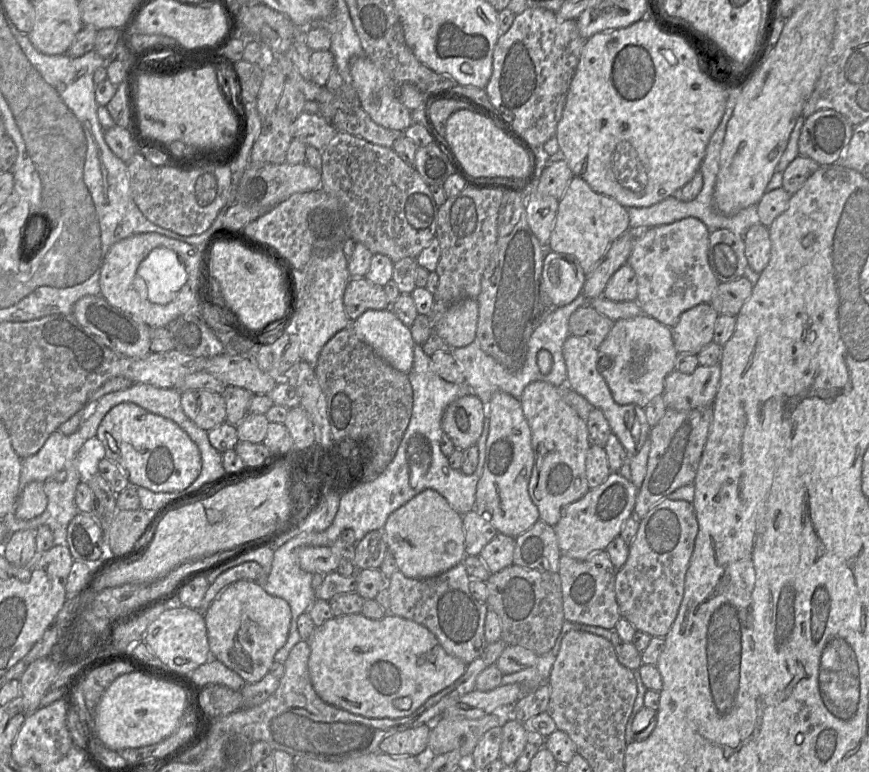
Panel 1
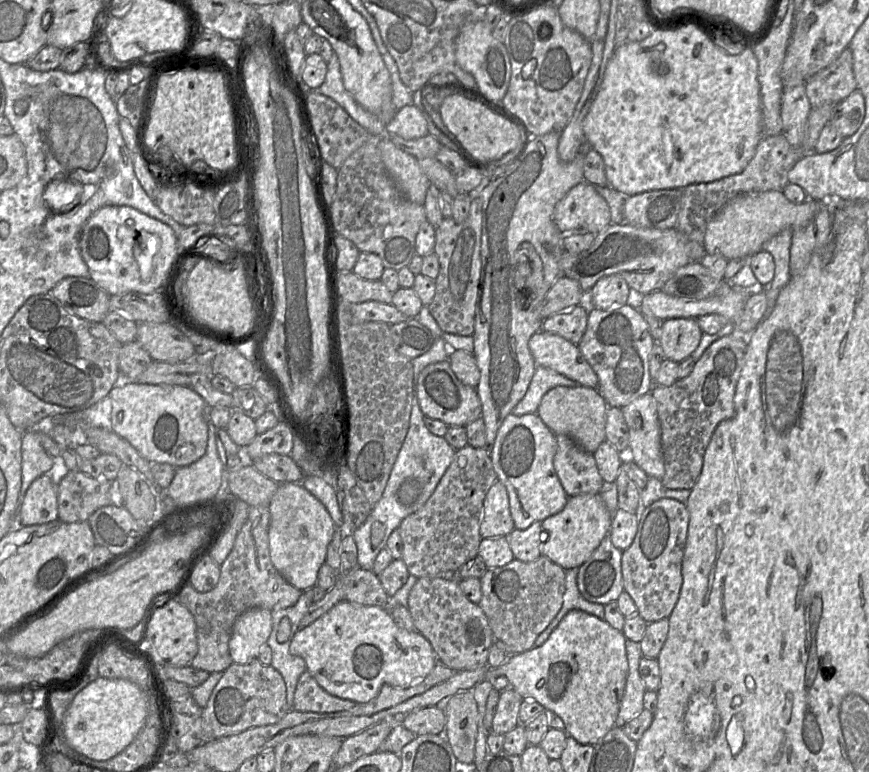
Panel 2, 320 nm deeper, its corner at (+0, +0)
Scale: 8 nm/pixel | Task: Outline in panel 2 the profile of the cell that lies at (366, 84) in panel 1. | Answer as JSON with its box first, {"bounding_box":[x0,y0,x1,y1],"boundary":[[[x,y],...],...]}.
{"bounding_box":[386,104,428,139],"boundary":[[[414,104],[399,109],[386,124],[386,130],[389,134],[396,134],[405,139],[416,139],[428,134],[427,121]]]}

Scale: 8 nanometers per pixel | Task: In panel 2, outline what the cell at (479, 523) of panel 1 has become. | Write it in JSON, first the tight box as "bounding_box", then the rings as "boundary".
{"bounding_box":[480,480,514,538],"boundary":[[[496,480],[483,502],[480,535],[482,538],[507,536],[514,528],[507,489],[501,481]]]}

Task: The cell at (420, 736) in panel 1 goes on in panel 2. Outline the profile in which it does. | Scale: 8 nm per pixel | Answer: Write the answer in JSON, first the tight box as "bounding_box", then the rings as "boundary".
{"bounding_box":[401,706,446,736],"boundary":[[[427,706],[403,716],[401,724],[417,736],[442,735],[446,727],[443,706]]]}

